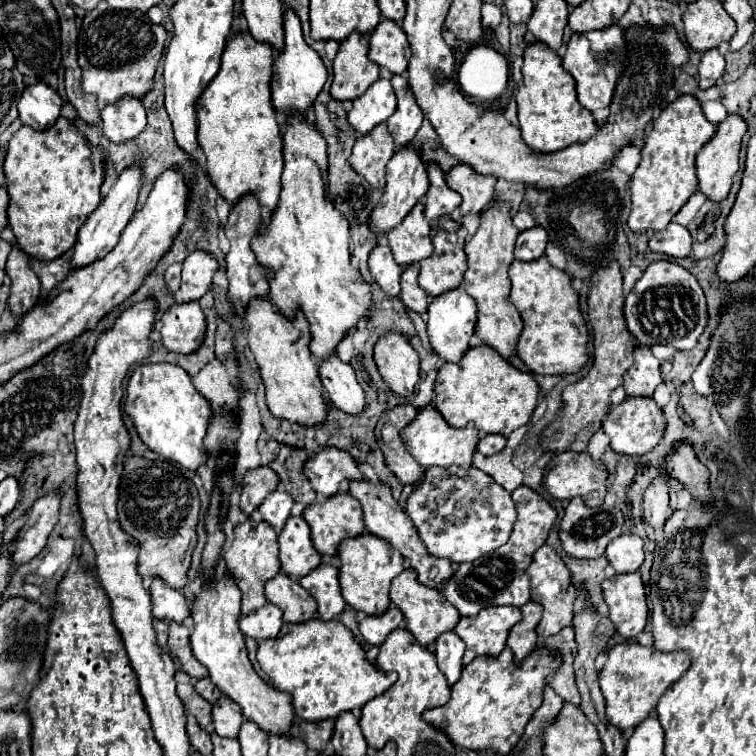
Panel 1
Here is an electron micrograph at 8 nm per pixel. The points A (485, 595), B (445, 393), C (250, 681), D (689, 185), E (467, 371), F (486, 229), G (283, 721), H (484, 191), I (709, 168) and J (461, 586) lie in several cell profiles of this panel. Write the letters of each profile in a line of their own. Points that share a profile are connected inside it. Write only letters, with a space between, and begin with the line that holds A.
A J
B E
C G
D
F
H
I

